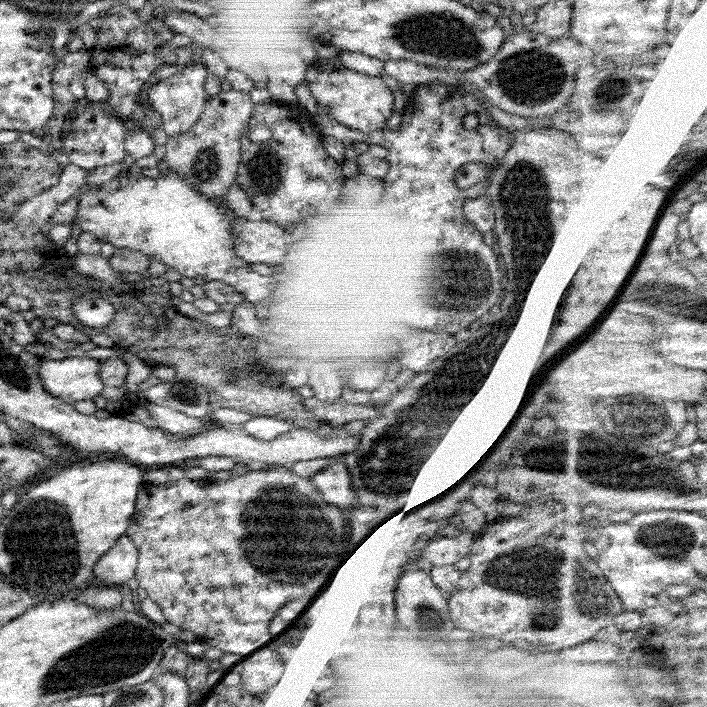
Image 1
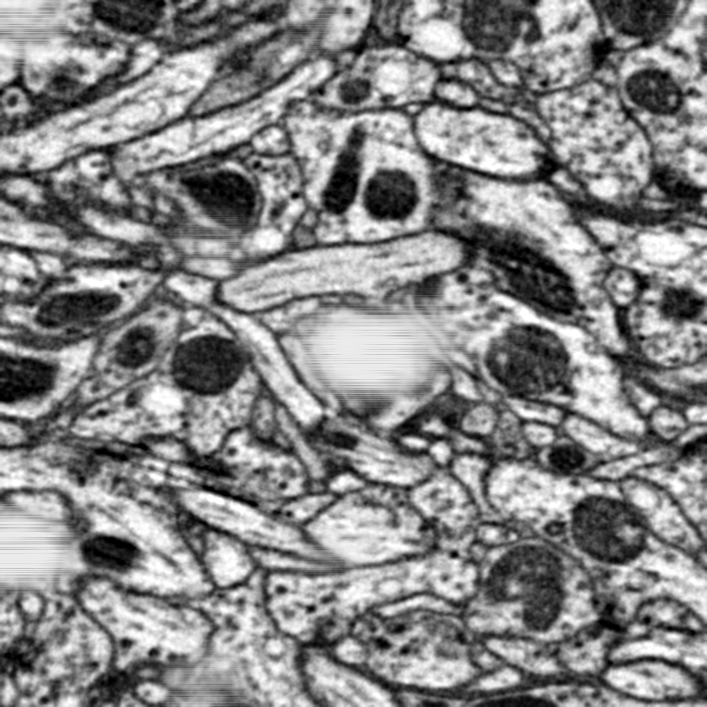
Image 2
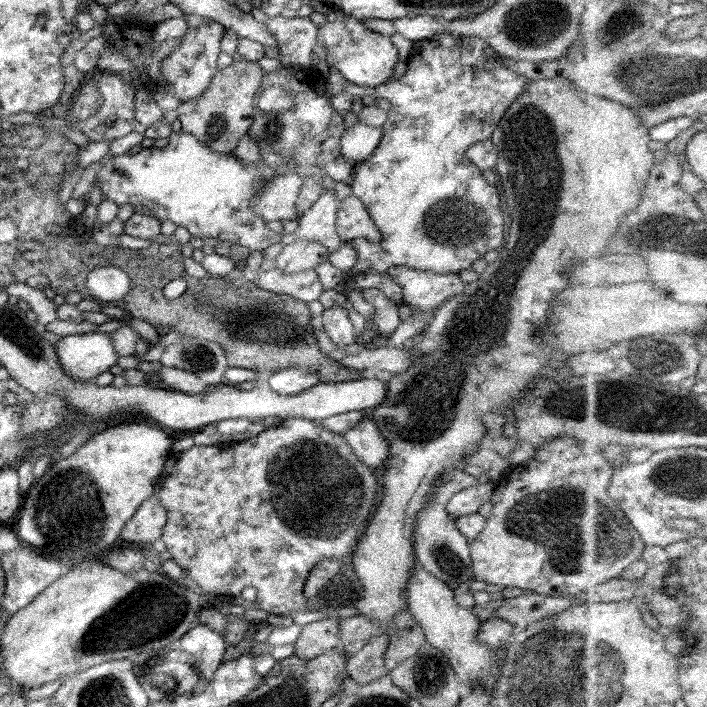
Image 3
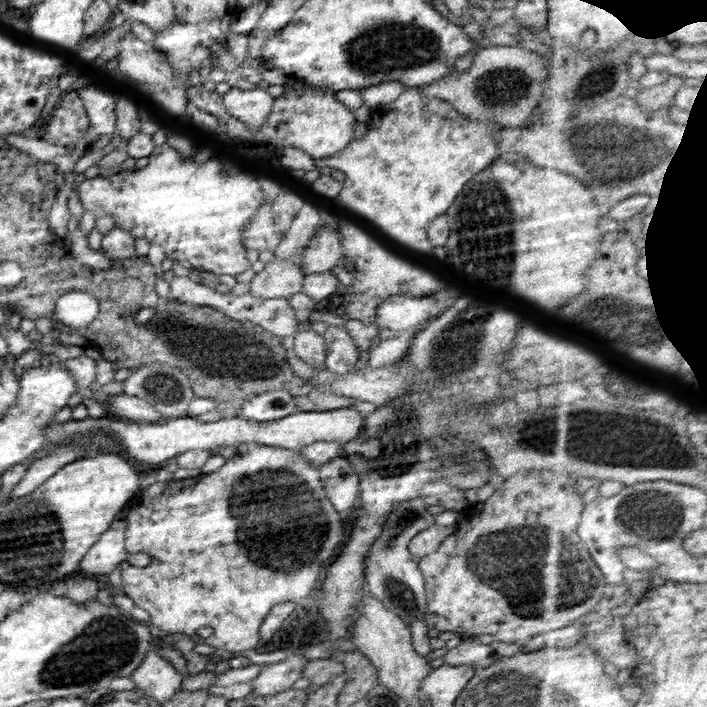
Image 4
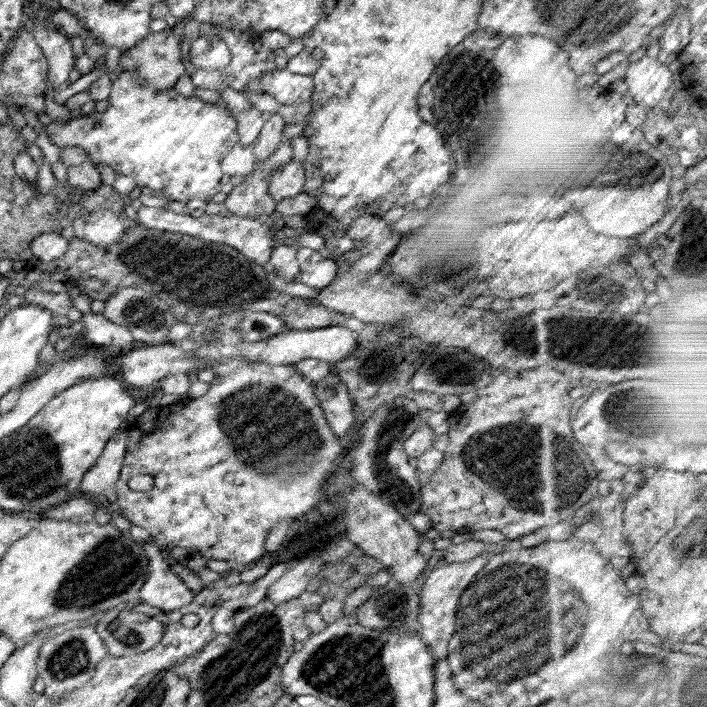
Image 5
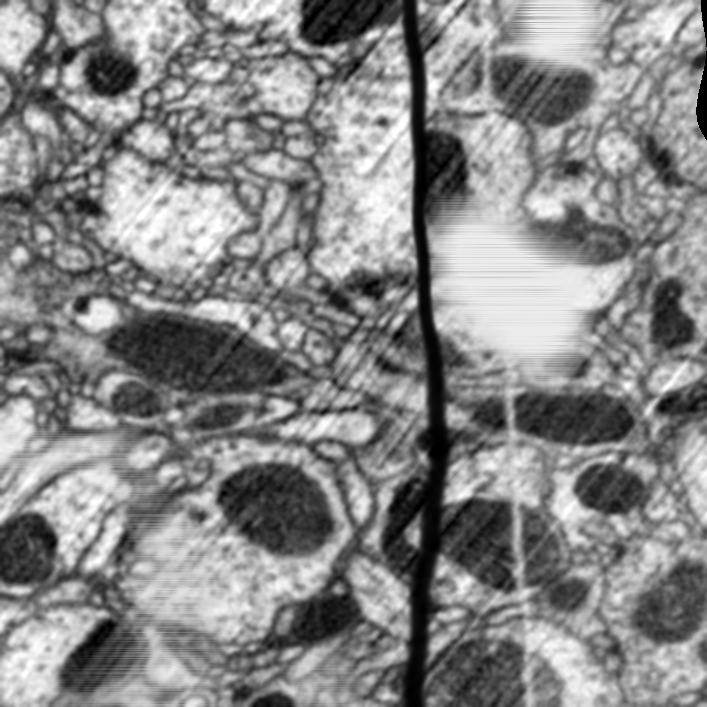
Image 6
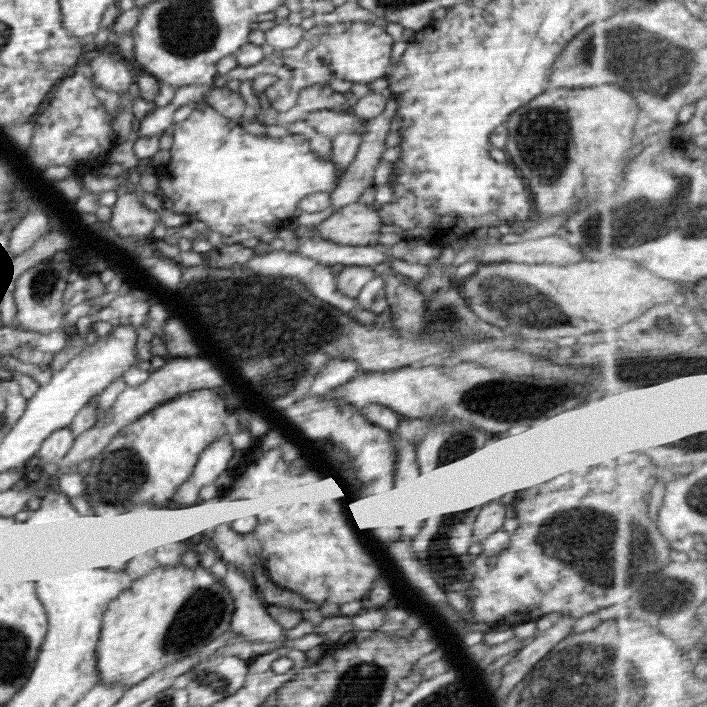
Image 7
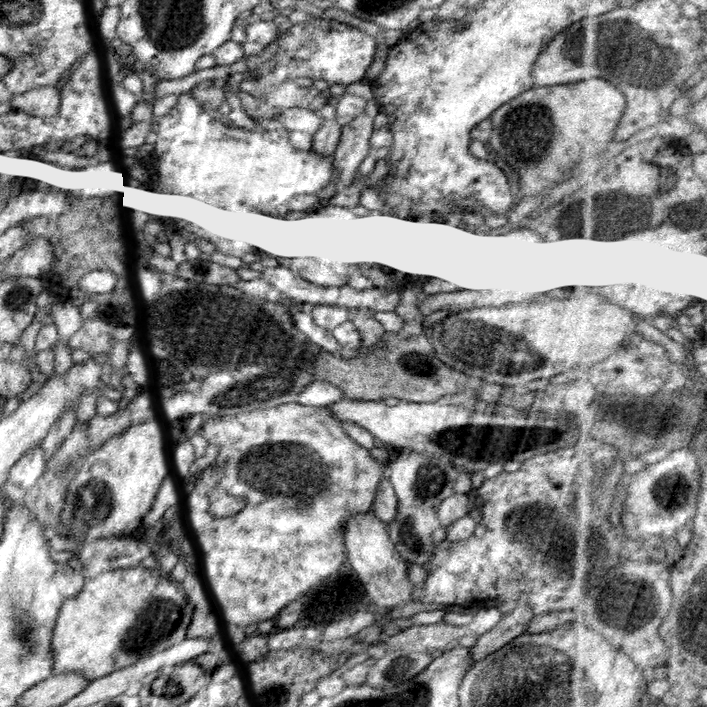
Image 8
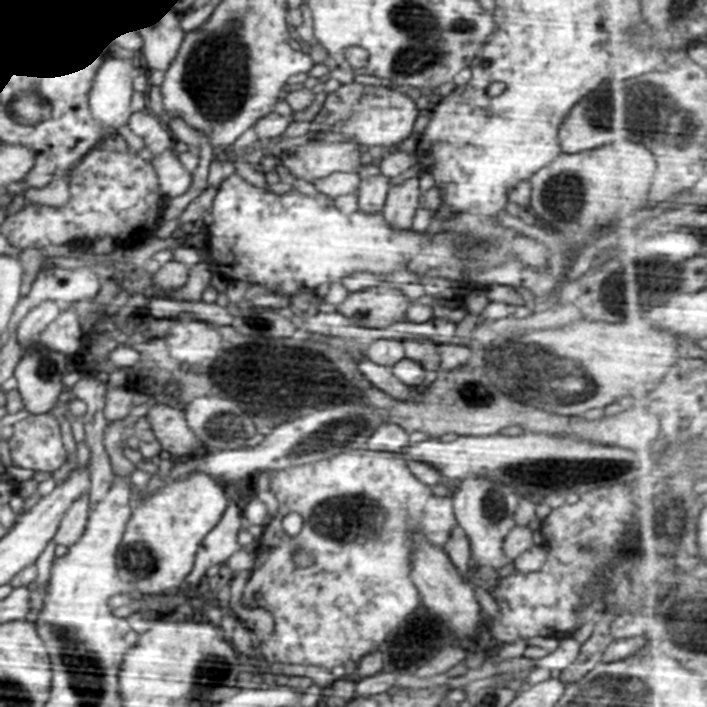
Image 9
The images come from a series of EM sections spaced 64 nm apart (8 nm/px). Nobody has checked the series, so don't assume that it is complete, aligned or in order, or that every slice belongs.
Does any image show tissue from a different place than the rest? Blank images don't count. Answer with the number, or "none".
2

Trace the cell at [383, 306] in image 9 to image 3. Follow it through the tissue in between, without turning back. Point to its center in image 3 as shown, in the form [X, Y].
[354, 222]

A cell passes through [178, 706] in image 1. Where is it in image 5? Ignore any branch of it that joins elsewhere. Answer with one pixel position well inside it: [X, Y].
[162, 588]

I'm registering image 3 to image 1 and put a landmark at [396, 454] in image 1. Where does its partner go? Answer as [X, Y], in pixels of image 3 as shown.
[418, 403]

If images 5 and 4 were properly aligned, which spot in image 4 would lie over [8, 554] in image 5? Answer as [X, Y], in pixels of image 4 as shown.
[3, 622]

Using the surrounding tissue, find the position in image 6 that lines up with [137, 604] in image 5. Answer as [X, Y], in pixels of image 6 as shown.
[139, 690]

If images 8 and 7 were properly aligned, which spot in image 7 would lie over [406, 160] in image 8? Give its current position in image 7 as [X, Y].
[427, 159]

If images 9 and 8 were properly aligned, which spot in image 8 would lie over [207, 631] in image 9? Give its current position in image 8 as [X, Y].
[157, 574]

